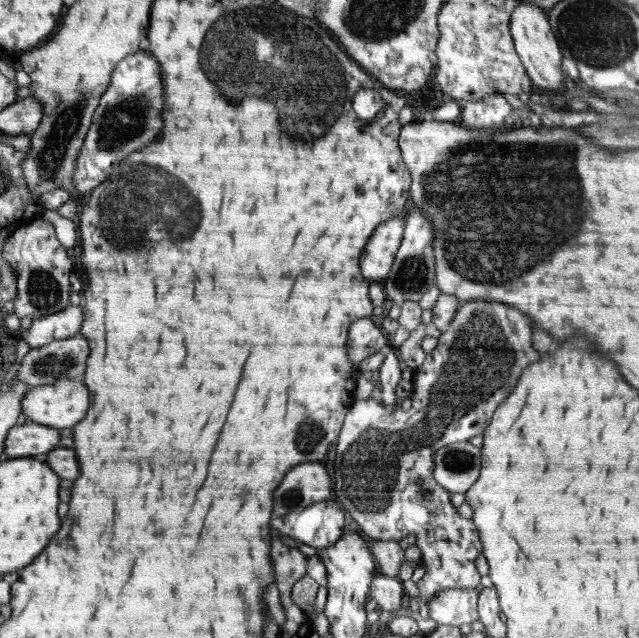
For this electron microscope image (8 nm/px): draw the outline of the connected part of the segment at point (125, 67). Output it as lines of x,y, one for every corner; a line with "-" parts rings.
145,46
141,51
120,60
114,67
108,90
102,94
102,100
94,109
92,124
86,133
85,145
82,146
78,157
76,175
74,175
76,192
73,195
78,196
79,200
84,202
98,184
110,177
114,167
123,158
126,158
134,150
141,150
141,148
148,146
160,134
160,130
164,126
162,118
160,118
162,106
165,106
162,66

